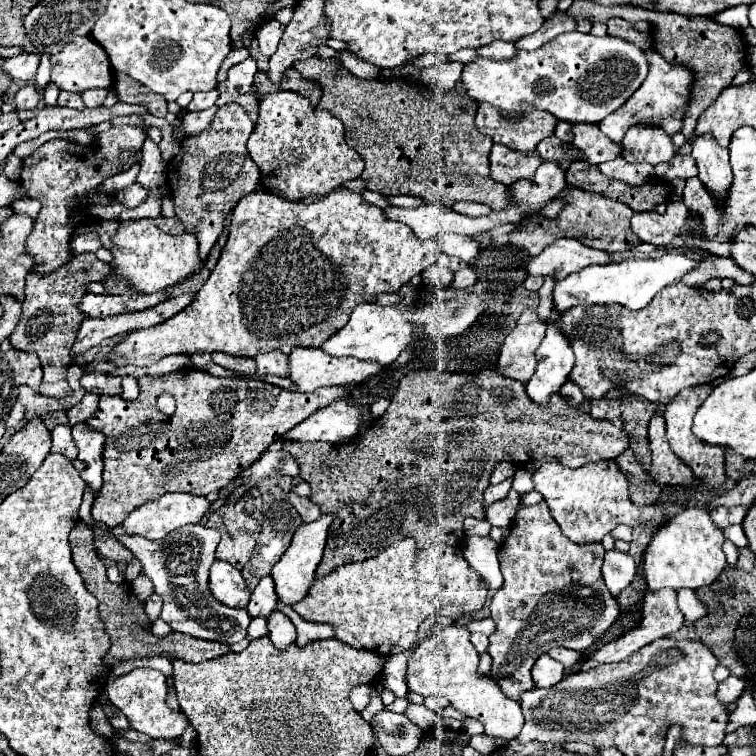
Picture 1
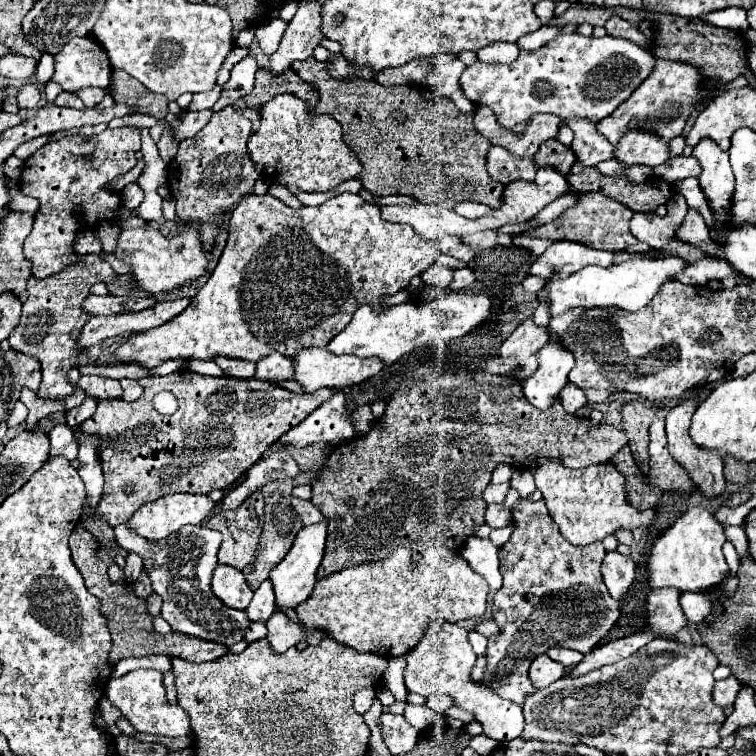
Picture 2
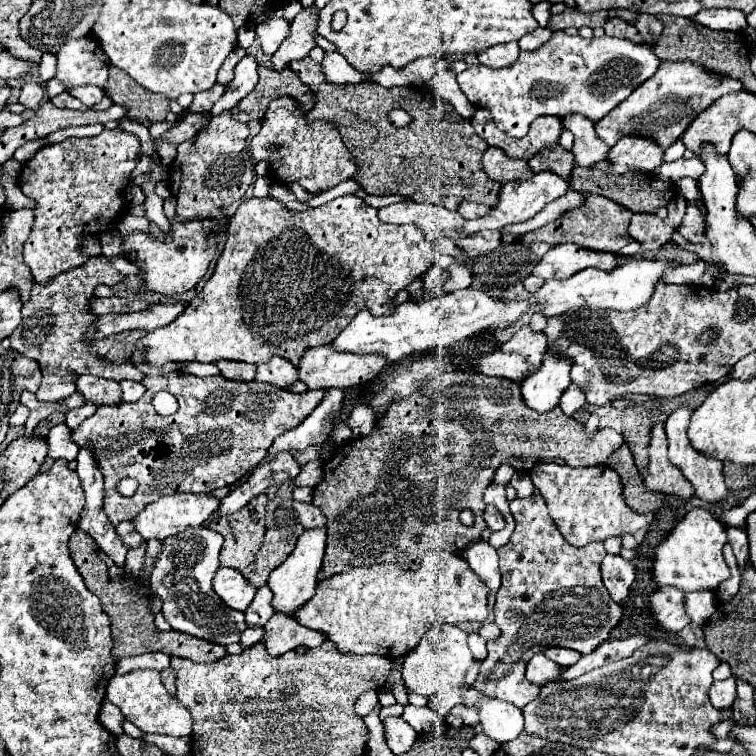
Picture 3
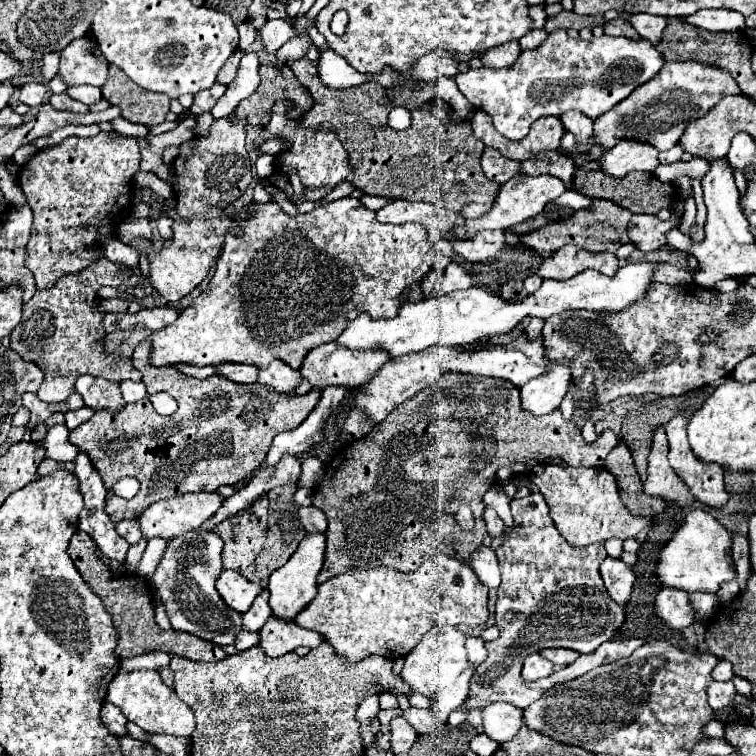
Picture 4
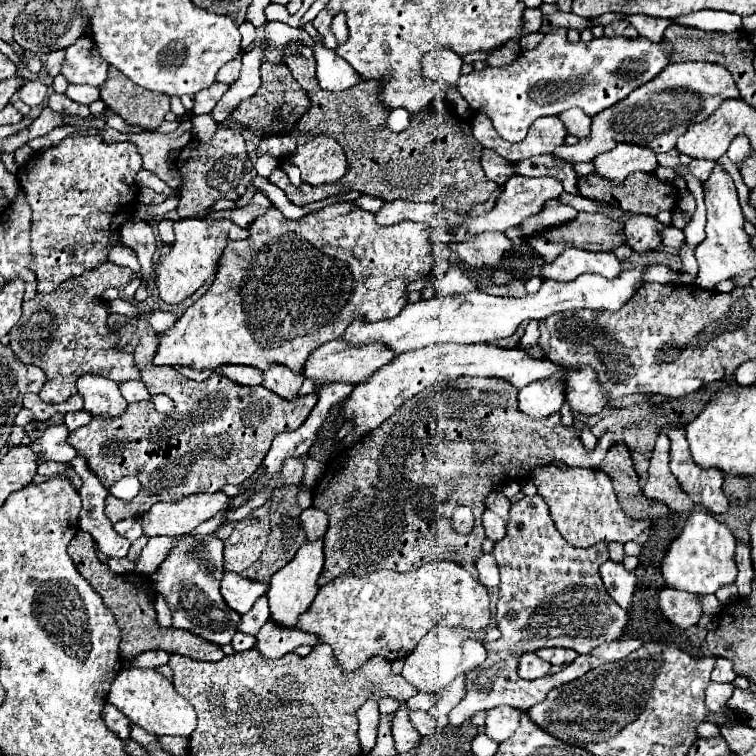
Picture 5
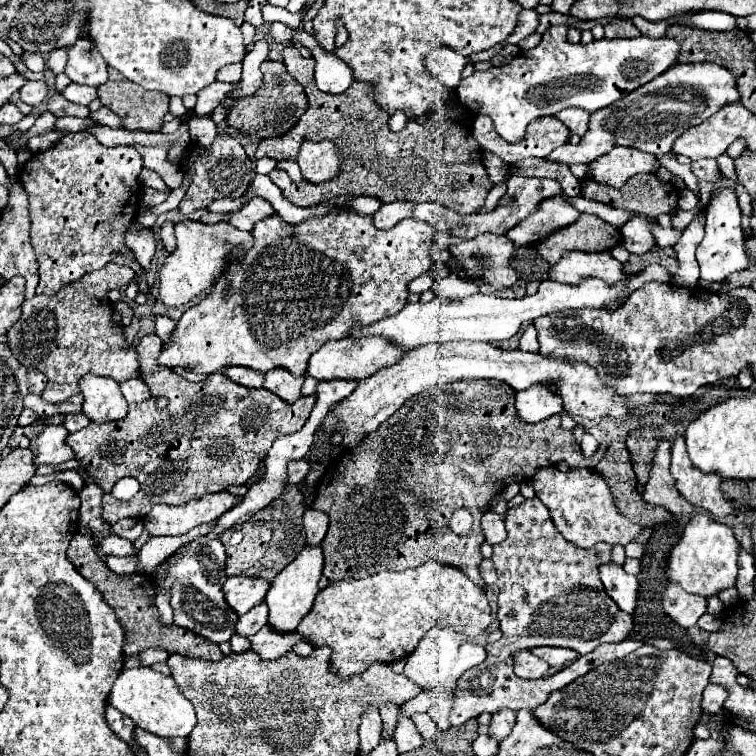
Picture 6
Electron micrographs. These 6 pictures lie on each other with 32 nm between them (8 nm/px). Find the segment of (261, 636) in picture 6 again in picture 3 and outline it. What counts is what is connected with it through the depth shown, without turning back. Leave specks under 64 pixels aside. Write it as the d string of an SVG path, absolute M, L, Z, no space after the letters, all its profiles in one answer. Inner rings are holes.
M274 612L274 616L266 622L264 628L266 628L264 644L272 656L286 654L288 650L294 650L298 646L308 646L308 648L320 646L326 640L324 634L308 630L300 626L294 618L284 616L280 612Z

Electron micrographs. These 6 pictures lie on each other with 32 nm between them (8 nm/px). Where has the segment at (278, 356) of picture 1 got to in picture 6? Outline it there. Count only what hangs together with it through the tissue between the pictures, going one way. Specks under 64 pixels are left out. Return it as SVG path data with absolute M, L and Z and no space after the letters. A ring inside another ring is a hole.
M272 368L264 376L266 376L264 388L278 394L282 400L296 402L302 396L300 388L304 384L304 376L294 376L286 368Z

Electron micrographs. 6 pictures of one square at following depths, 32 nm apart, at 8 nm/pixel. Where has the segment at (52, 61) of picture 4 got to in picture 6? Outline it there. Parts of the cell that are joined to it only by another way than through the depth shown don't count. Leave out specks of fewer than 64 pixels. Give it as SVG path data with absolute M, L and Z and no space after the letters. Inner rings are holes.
M60 48L60 50L52 50L48 54L48 60L46 60L46 66L52 70L52 74L60 74L64 70L64 64L66 64L68 56L66 56L66 48Z

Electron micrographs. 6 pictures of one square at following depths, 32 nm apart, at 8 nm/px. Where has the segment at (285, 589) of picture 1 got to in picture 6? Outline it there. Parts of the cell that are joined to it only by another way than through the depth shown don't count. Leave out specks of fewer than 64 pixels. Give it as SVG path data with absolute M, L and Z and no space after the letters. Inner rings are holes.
M306 544L300 550L298 558L294 562L290 562L282 572L276 574L276 578L272 580L270 590L266 594L266 604L270 608L268 624L272 628L276 628L278 632L292 632L292 630L296 630L298 622L304 618L304 614L308 614L308 610L312 608L312 602L314 602L314 598L318 594L318 580L322 576L322 566L324 566L322 548Z

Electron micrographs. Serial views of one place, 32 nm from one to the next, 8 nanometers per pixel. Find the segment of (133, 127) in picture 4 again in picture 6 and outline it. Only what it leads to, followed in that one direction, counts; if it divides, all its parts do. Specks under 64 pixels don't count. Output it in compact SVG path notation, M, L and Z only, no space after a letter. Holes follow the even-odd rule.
M103 106L96 112L90 112L88 117L99 122L102 125L118 129L122 128L120 117L114 114L109 108L105 106Z

